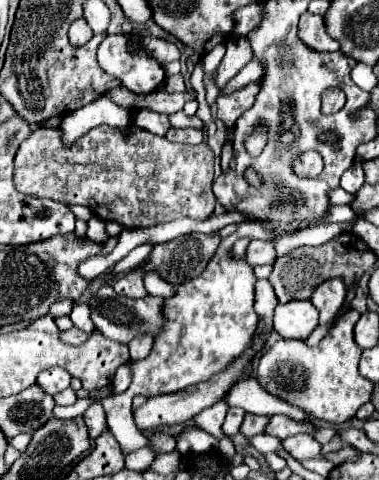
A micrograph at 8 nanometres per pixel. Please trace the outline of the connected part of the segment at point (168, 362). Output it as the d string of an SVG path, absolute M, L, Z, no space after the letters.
M236 236L222 238L218 250L210 258L210 264L206 264L202 274L194 280L186 280L184 284L174 286L174 296L164 298L164 324L160 334L154 338L150 354L142 360L130 362L130 388L122 394L110 395L101 400L108 416L108 428L118 440L122 454L130 454L146 446L148 442L130 414L134 396L140 394L148 398L158 394L172 394L190 384L208 380L216 372L224 370L252 342L258 324L258 316L254 312L256 276L252 266L244 258L234 256L232 246L236 240Z

